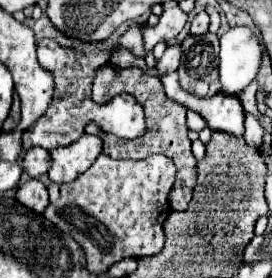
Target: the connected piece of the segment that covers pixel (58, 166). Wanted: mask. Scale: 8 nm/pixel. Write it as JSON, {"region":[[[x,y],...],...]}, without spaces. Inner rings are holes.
{"region":[[[83,134],[71,146],[51,150],[51,160],[53,160],[53,166],[49,170],[51,182],[59,184],[73,182],[95,162],[95,158],[101,154],[101,146],[103,142],[99,136]]]}

